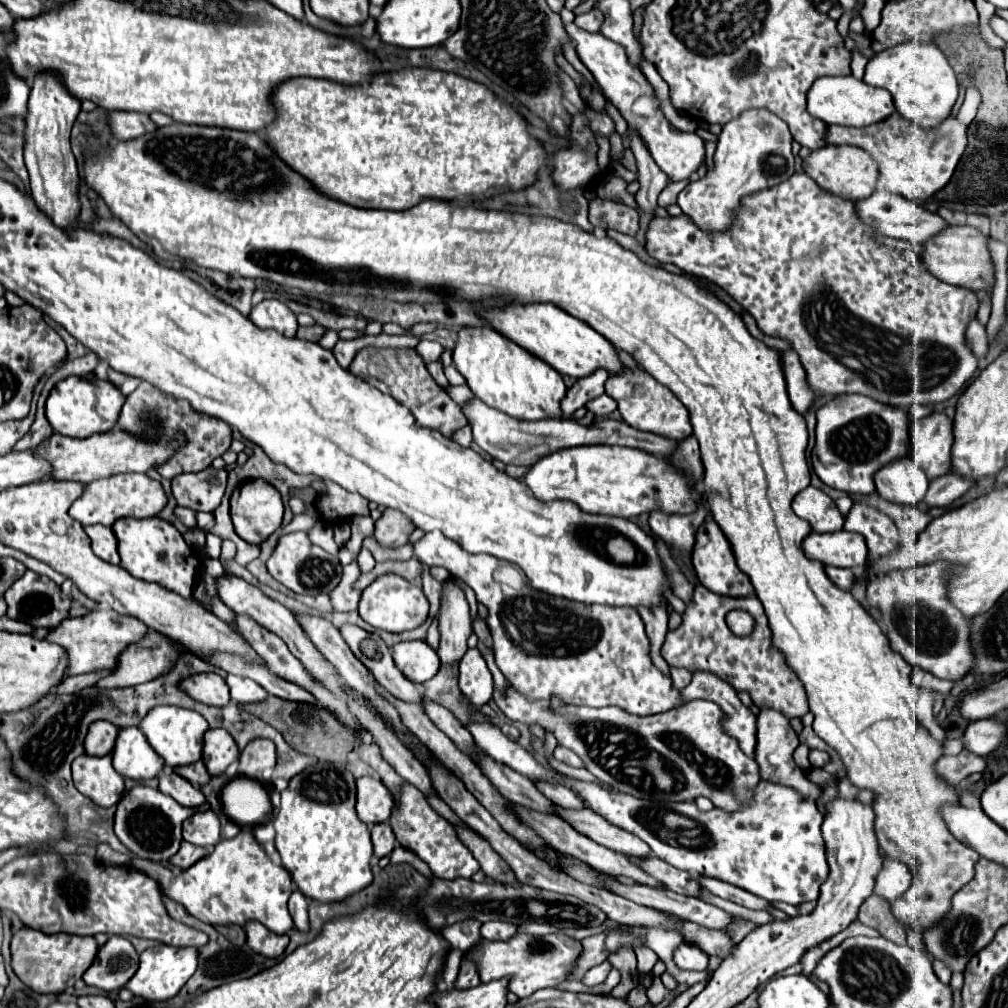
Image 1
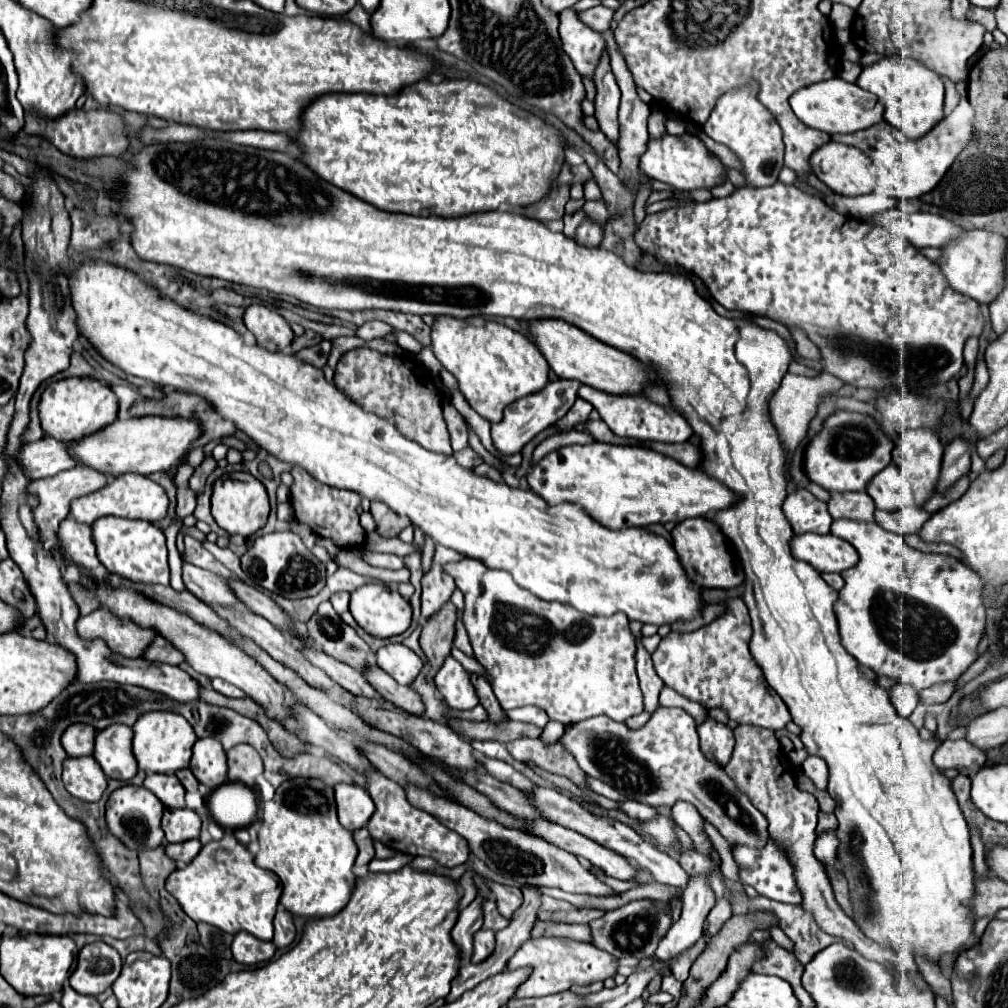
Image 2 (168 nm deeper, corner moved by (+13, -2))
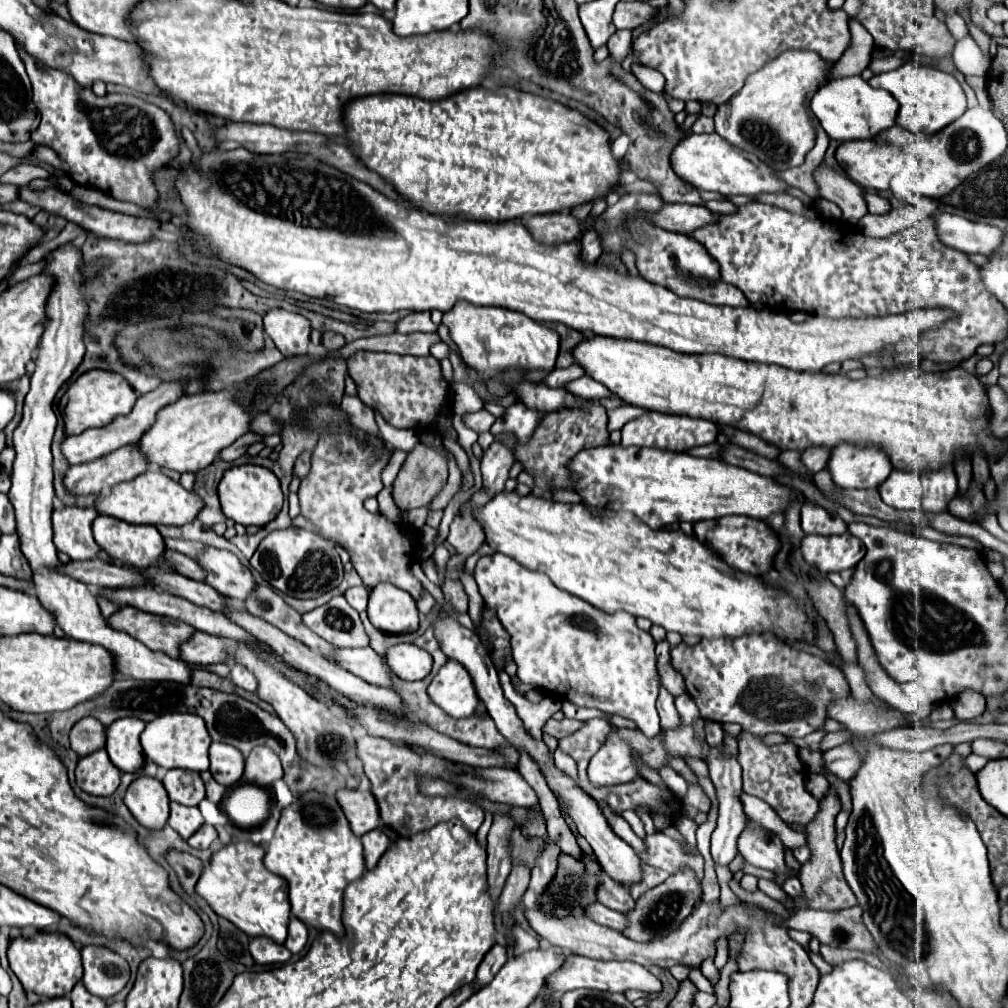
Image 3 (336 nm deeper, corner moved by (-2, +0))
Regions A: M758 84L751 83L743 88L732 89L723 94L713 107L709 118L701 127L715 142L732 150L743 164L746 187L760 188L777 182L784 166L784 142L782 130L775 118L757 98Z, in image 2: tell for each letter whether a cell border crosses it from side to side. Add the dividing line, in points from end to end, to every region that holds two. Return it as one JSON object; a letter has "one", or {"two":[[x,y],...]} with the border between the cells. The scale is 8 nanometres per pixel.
{"A":"one"}

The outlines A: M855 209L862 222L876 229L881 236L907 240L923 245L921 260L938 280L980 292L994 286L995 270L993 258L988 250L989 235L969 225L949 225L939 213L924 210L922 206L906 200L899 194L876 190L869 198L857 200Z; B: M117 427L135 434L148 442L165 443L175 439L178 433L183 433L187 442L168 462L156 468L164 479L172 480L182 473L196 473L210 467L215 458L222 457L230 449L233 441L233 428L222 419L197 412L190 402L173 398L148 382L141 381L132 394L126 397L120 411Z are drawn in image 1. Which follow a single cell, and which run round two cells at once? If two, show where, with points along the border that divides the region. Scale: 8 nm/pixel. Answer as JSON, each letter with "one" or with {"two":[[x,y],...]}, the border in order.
{"A":{"two":[[949,225],[935,235],[923,245]]},"B":"one"}

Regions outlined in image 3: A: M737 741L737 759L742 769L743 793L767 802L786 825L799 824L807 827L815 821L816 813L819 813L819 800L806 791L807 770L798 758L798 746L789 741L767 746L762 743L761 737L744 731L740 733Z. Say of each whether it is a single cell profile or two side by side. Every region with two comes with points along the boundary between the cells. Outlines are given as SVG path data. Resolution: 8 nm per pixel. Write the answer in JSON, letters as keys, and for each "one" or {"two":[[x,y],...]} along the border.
{"A":"one"}

